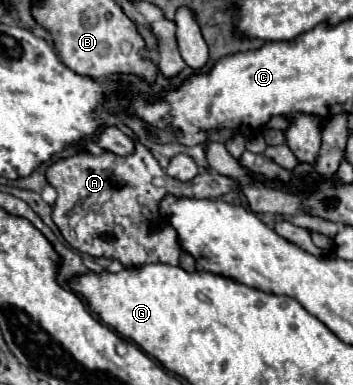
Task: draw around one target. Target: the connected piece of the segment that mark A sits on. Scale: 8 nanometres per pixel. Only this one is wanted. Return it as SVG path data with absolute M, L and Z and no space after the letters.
M136 139L134 153L124 157L104 151L102 155L76 153L58 159L46 169L46 179L58 195L52 205L52 219L62 237L80 253L92 257L104 255L132 269L160 261L182 267L188 273L196 271L196 261L180 247L174 227L164 223L156 231L150 229L150 223L160 223L160 201L166 195L174 195L176 199L216 199L236 185L234 179L212 171L202 171L196 179L180 183L178 179L168 177L154 155Z

